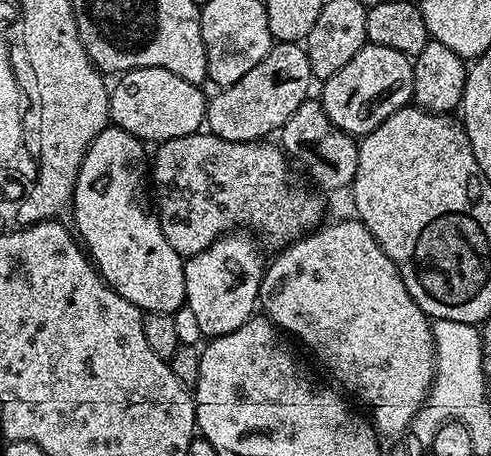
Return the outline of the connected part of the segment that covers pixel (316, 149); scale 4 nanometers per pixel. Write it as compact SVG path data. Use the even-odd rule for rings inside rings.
M306 98L300 109L288 117L280 132L280 146L297 166L299 163L315 179L313 182L323 192L338 191L341 187L349 188L353 184L358 164L358 143L355 136L336 129L336 125L328 121L328 113L324 113L317 98Z

